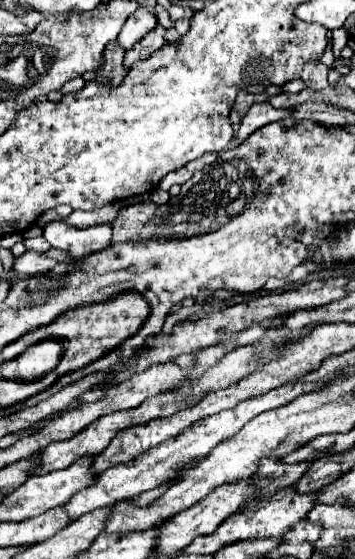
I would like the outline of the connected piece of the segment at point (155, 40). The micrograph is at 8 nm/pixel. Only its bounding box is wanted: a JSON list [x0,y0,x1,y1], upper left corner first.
[125,26,165,70]

